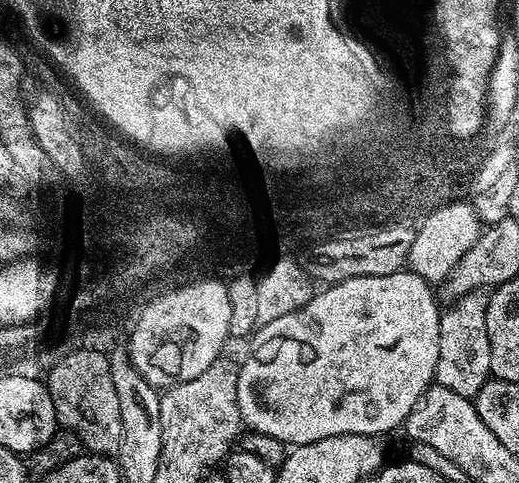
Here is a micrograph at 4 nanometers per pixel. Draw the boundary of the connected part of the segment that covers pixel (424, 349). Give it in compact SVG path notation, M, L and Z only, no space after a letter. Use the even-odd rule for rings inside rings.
M409 268L396 270L394 274L384 274L383 276L355 276L354 278L344 278L342 282L335 282L324 287L322 292L314 293L309 302L299 307L299 356L295 354L295 346L285 348L285 354L281 358L279 352L273 350L275 356L269 356L271 350L267 350L267 340L261 340L259 344L263 346L265 342L265 352L259 354L255 360L249 360L245 366L243 378L237 381L237 403L241 413L241 421L250 431L266 434L274 437L290 447L302 446L315 440L323 440L327 436L339 436L340 434L364 434L366 430L372 430L375 436L384 436L388 430L393 430L404 423L405 418L415 408L417 401L423 396L426 389L434 385L438 358L439 358L439 332L441 331L441 308L438 308L433 292L434 287L425 282L423 276L414 274ZM259 378L265 378L265 388L245 388L249 386L247 382L261 382Z

